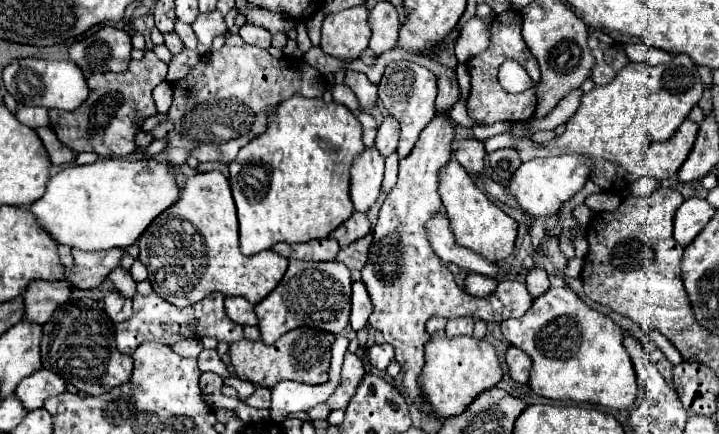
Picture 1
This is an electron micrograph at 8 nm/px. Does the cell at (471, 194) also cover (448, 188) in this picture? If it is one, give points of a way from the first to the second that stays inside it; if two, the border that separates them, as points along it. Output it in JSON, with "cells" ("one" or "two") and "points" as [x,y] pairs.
{"cells":"one","points":[[458,194]]}

